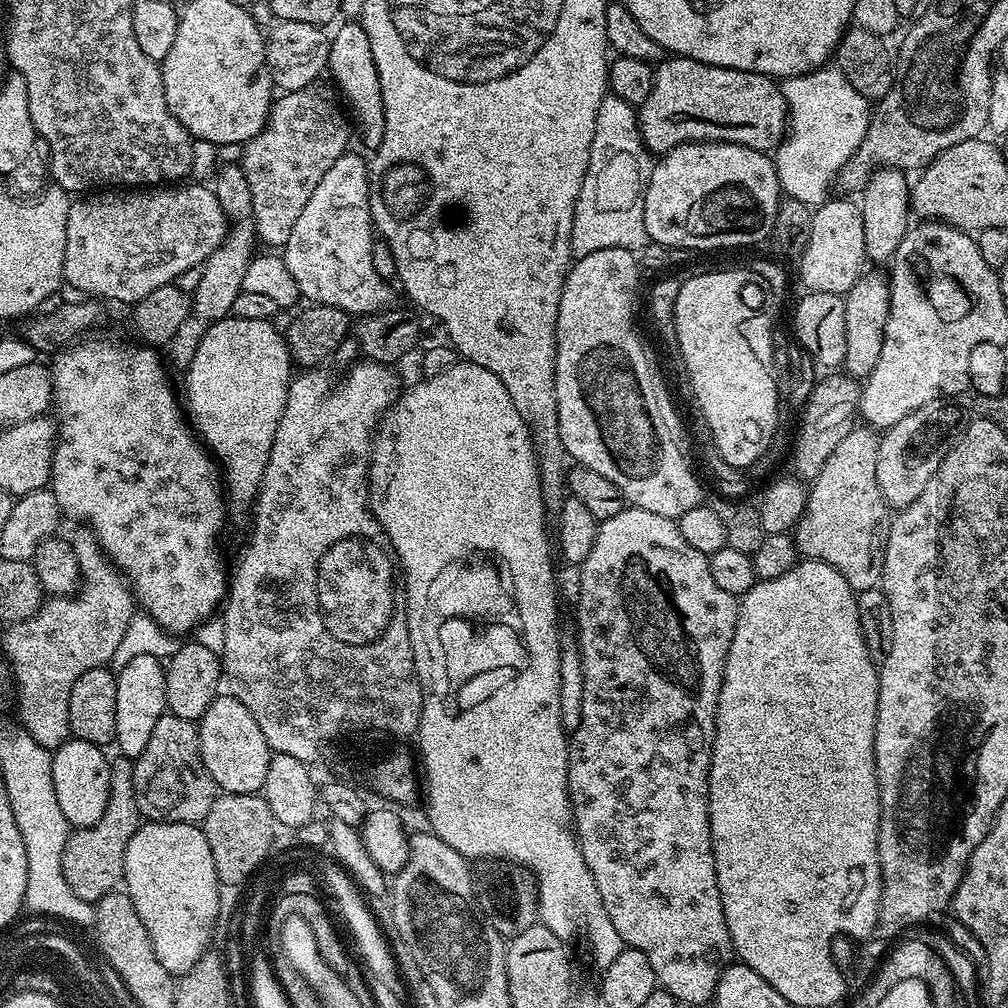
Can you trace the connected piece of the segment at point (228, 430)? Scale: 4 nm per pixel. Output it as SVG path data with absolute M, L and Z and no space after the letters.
M228 316L222 322L214 322L194 354L194 362L183 373L186 400L186 416L205 448L218 461L226 496L236 504L251 505L260 490L266 462L270 462L270 446L274 446L274 434L278 422L282 422L282 410L286 410L288 384L294 375L294 361L288 353L285 333L275 328L272 320L238 318Z

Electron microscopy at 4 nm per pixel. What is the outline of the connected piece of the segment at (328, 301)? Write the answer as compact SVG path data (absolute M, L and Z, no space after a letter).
M355 150L343 152L322 174L322 182L314 186L314 194L310 194L310 202L306 202L302 214L298 214L298 222L294 222L294 230L290 230L290 238L282 245L282 257L290 274L297 282L301 297L312 304L334 306L342 311L355 314L375 314L387 309L392 300L392 288L389 281L374 270L372 261L372 245L374 229L370 202L368 201L368 174L370 168Z

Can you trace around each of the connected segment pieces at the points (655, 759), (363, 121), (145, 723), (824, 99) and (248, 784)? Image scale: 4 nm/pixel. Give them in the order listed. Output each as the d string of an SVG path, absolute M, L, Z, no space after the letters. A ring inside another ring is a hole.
M625 506L618 514L614 514L614 518L606 518L599 521L596 537L594 538L594 547L590 549L590 554L586 554L584 563L579 565L578 572L580 572L580 597L576 600L576 624L580 627L578 649L581 654L581 664L584 667L585 684L584 693L582 694L582 718L580 723L578 723L578 728L570 733L568 741L568 798L572 801L572 818L576 841L580 844L582 858L586 862L588 873L594 878L595 895L598 899L600 898L601 905L599 904L599 907L602 909L606 919L612 923L612 928L618 930L620 941L627 947L642 950L646 954L646 958L650 958L650 966L654 966L657 985L665 988L681 1005L704 1004L707 1000L709 1003L716 995L718 978L734 960L732 939L730 938L730 930L726 926L726 918L722 910L722 898L718 890L718 878L716 877L714 854L712 853L712 831L710 830L710 814L708 813L708 772L712 768L712 738L716 735L716 711L718 710L718 698L722 690L722 682L724 681L724 663L728 657L730 642L734 642L734 630L738 622L740 606L737 597L726 594L726 590L720 589L714 583L714 578L710 574L708 557L703 556L698 550L694 550L694 546L690 546L690 542L686 542L686 538L682 538L682 530L677 521L670 518L662 518L662 514L650 514L650 510L642 510L641 508Z
M344 23L348 24L342 25L336 33L334 31L331 33L327 71L332 72L333 78L336 79L335 87L339 95L346 101L346 108L350 113L350 124L355 135L357 132L361 142L369 150L375 150L379 148L384 137L384 107L378 86L378 70L374 66L374 54L370 54L370 38L366 38L363 24ZM346 99L348 99L348 104Z
M140 654L133 658L126 666L116 672L116 713L114 726L116 727L115 747L120 747L121 757L135 758L146 750L146 742L150 742L158 718L166 715L166 678L164 664L158 657L150 654Z
M835 66L815 68L813 72L801 76L789 76L780 84L780 89L788 107L786 135L774 150L774 163L780 179L780 190L787 199L806 202L810 206L819 206L829 195L828 187L830 189L833 187L840 167L858 150L858 146L866 138L870 102L865 96L858 94L858 90L850 86L850 82L846 82L846 78Z
M220 694L201 714L198 727L202 762L210 778L214 778L217 789L221 793L259 793L266 782L266 770L270 766L273 751L266 738L262 738L262 730L258 730L258 722L254 722L250 710L246 710L246 706L238 702L238 698Z

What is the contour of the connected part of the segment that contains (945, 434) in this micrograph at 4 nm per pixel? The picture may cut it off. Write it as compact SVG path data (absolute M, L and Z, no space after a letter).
M941 398L918 406L914 414L906 414L902 422L894 422L894 426L887 428L878 446L878 486L884 501L896 510L910 506L922 494L926 482L934 478L934 470L938 470L942 458L956 445L965 427L963 410L951 399Z

